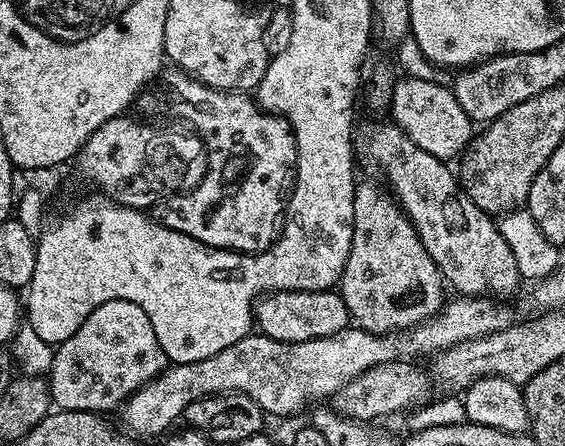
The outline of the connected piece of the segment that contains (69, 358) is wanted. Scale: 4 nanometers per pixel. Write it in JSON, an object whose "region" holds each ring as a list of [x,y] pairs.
{"region":[[[106,301],[82,321],[74,337],[55,348],[50,372],[52,402],[61,411],[109,413],[169,366],[150,317],[130,301]]]}

